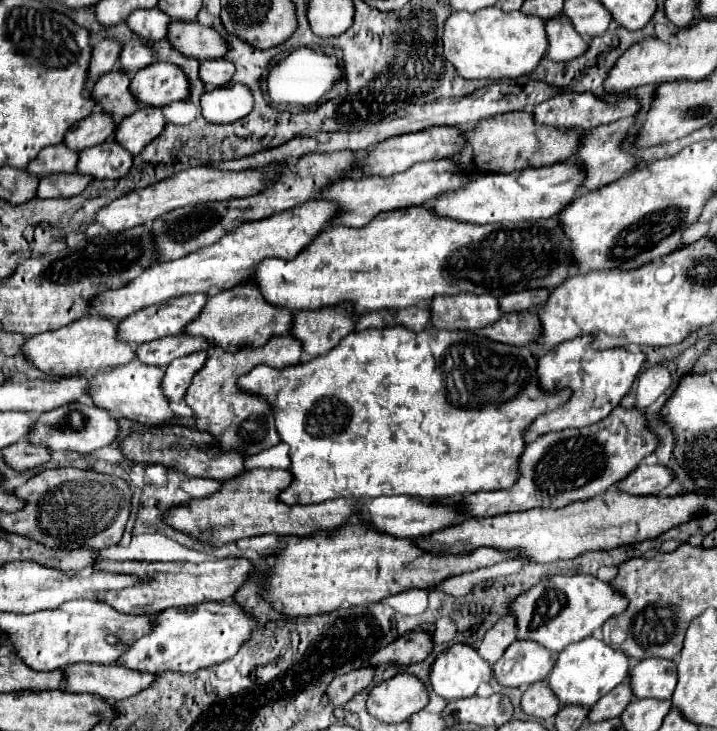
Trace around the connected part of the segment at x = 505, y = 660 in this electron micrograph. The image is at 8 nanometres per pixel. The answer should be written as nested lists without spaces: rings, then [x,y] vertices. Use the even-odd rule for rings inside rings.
[[[513,642],[493,666],[495,680],[501,686],[525,688],[533,682],[545,680],[555,664],[555,654],[535,646],[535,642]]]

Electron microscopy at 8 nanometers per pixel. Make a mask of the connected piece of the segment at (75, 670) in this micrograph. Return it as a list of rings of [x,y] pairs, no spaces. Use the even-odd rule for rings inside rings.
[[[75,664],[63,670],[67,692],[87,692],[97,694],[105,700],[127,700],[133,694],[149,688],[157,674],[129,670],[123,666],[105,664]]]

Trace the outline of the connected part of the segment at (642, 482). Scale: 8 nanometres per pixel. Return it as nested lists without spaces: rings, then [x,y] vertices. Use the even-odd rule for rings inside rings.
[[[639,464],[625,480],[615,484],[619,490],[629,494],[661,494],[671,482],[675,480],[675,474],[671,468],[661,464]]]

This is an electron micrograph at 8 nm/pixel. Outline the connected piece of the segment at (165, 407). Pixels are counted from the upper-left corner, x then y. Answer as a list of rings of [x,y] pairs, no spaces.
[[[139,360],[129,362],[125,366],[113,368],[109,374],[97,374],[91,378],[91,398],[99,408],[109,410],[115,418],[129,418],[133,422],[141,422],[145,426],[157,426],[157,424],[171,424],[177,422],[179,416],[171,410],[171,402],[161,390],[165,370],[159,366],[147,366]]]

